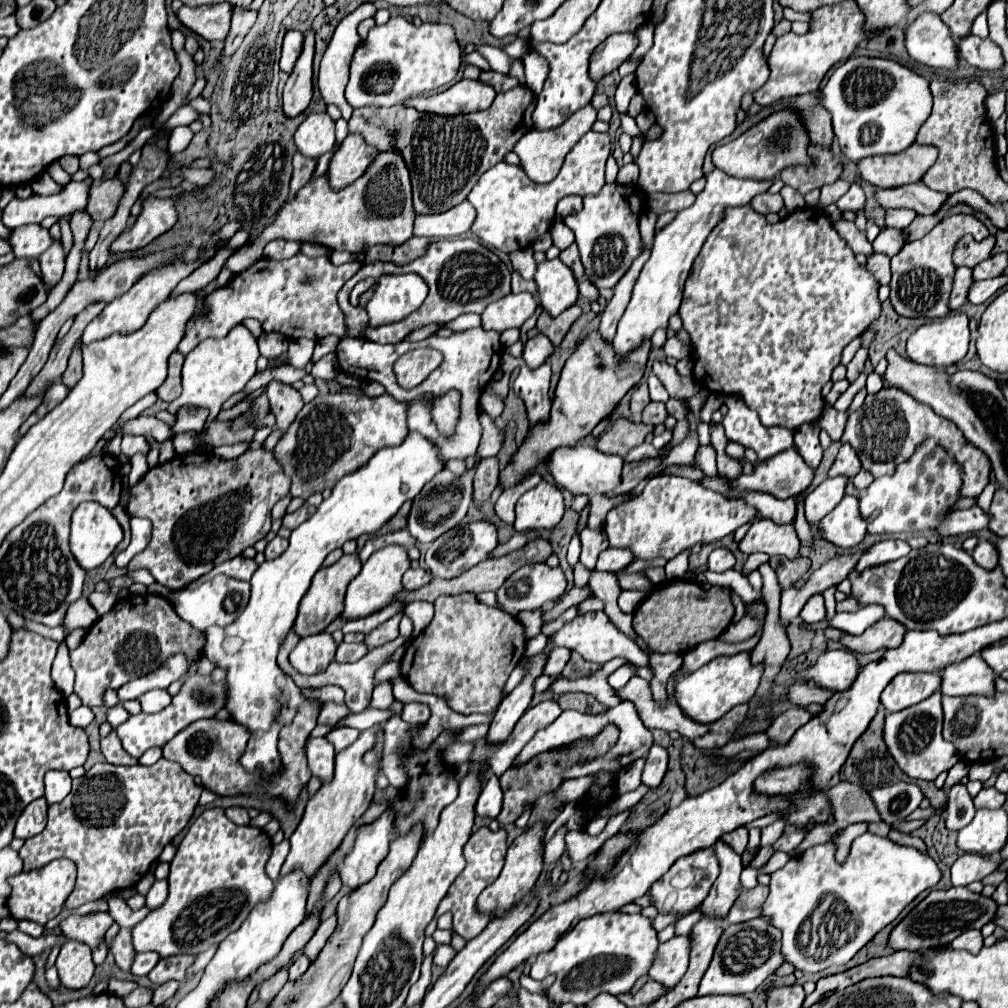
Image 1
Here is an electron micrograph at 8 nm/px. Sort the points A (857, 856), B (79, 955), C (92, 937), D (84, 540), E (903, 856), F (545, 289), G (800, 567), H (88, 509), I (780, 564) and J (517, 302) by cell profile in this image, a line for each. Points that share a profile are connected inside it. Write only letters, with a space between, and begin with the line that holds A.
A E
B
C
D H
F
G I
J

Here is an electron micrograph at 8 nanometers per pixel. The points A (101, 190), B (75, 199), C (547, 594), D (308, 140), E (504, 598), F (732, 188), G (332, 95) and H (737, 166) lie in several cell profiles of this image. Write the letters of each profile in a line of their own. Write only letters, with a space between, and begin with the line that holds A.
A
B
C E
D
F
G
H

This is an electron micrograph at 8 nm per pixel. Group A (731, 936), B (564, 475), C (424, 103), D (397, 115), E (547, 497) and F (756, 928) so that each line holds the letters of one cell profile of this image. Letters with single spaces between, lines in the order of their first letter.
A F
B
C
D
E

